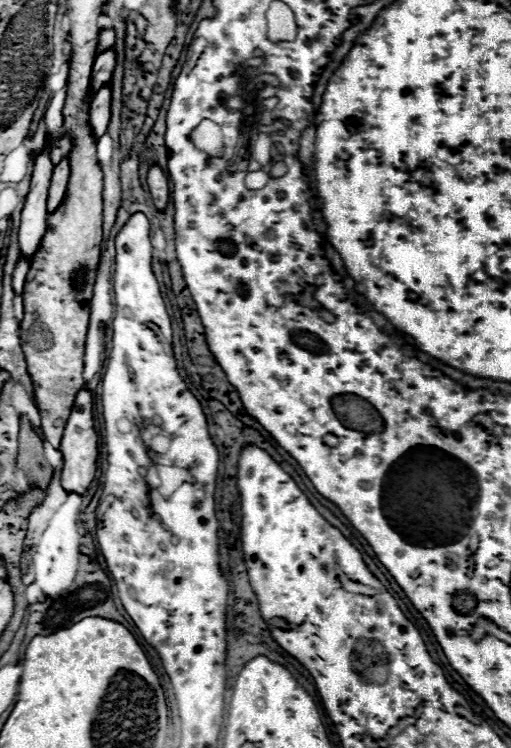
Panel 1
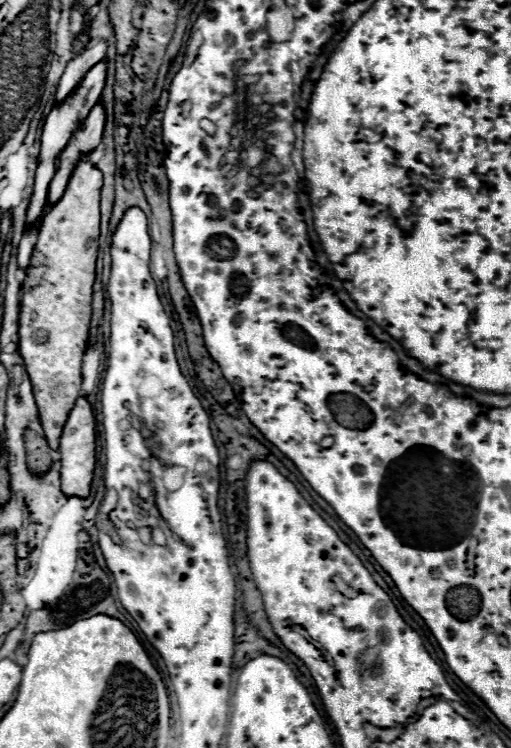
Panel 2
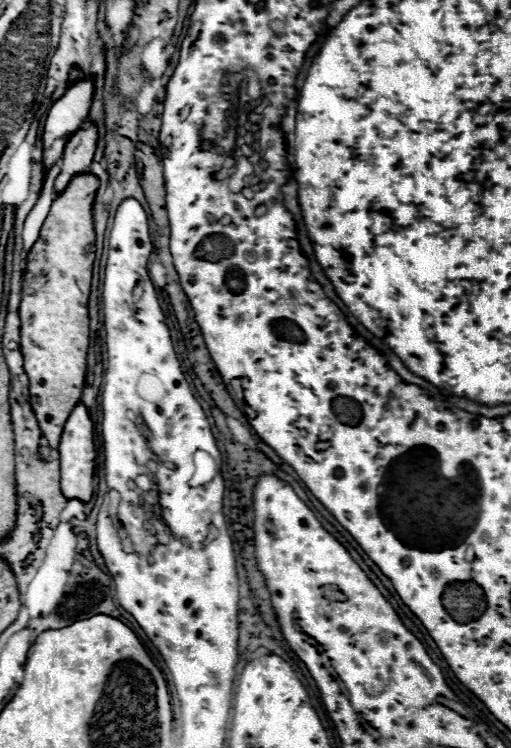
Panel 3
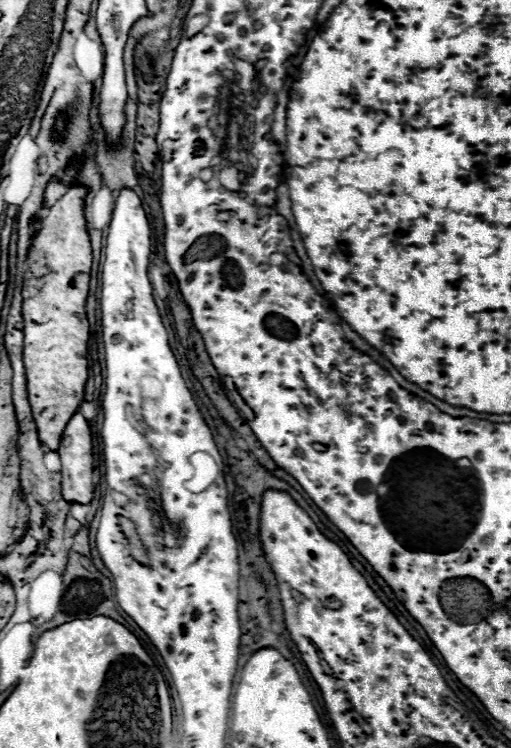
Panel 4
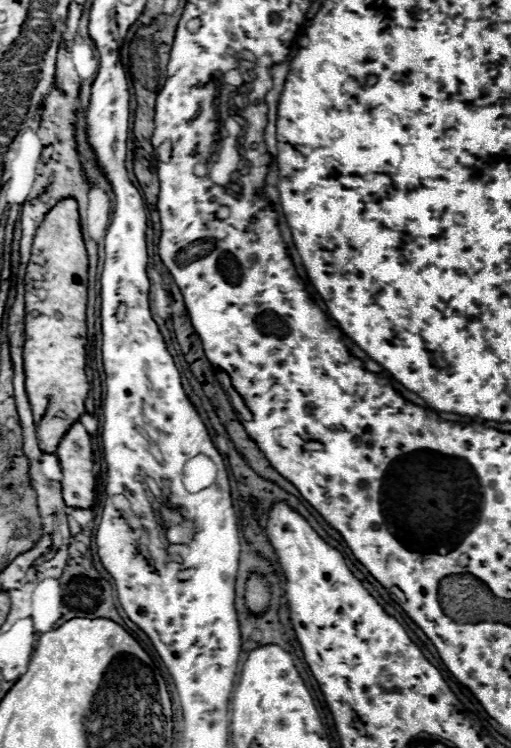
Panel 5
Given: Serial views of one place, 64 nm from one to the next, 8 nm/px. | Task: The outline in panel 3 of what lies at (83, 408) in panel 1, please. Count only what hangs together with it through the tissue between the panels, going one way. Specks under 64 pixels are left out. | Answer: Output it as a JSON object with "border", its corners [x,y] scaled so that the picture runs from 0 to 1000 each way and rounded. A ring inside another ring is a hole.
{"border":[[[160,537],[145,543],[145,548],[137,551],[137,559],[129,561],[129,570],[117,586],[117,596],[114,596],[114,607],[117,607],[117,650],[121,650],[125,666],[133,668],[149,666],[157,671],[176,671],[180,658],[184,658],[180,636],[184,636],[184,612],[188,612],[184,567]]]}

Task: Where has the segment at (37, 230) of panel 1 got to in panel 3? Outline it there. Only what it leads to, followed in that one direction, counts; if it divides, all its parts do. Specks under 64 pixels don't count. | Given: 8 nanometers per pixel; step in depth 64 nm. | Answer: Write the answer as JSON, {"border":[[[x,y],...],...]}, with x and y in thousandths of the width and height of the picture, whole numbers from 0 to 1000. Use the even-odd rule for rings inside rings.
{"border":[[[157,110],[129,123],[125,131],[106,136],[86,168],[86,222],[98,225],[125,203],[141,179],[157,171],[180,136],[184,112]]]}

